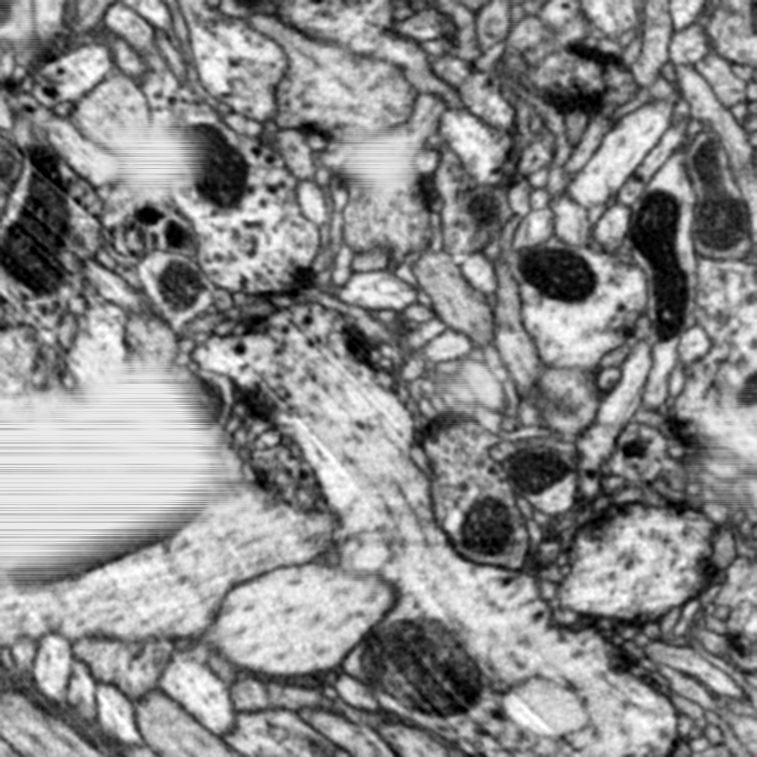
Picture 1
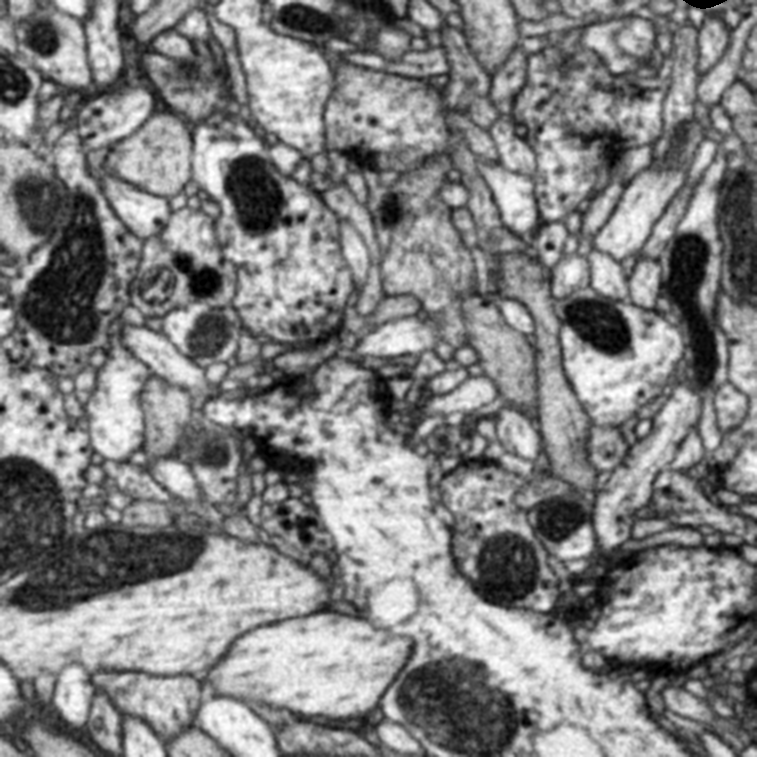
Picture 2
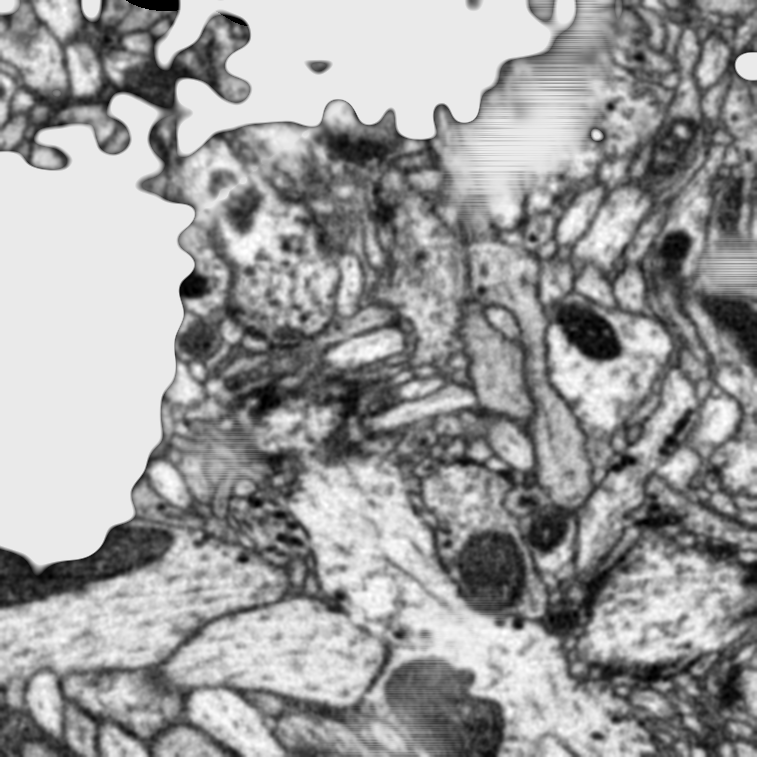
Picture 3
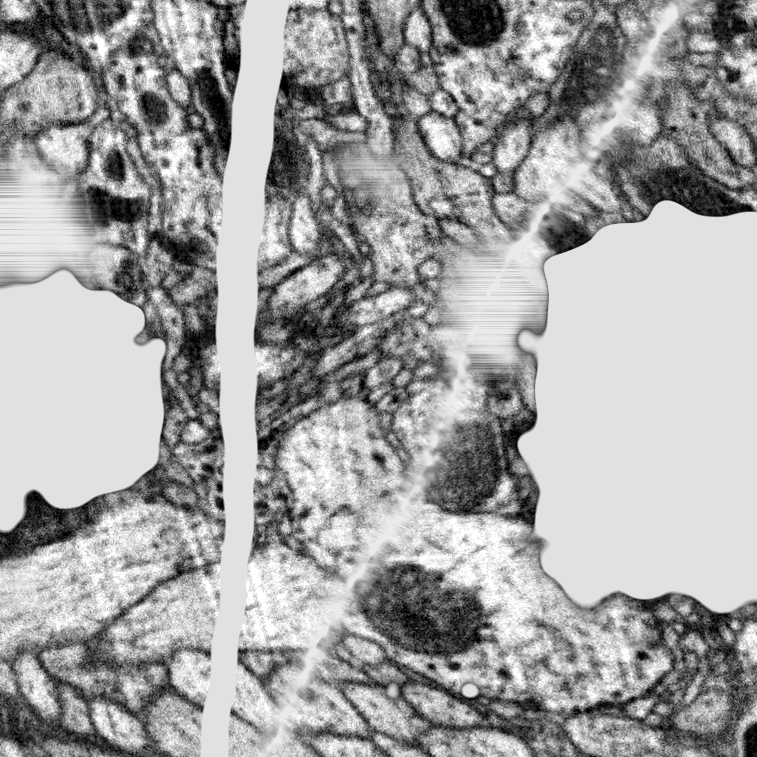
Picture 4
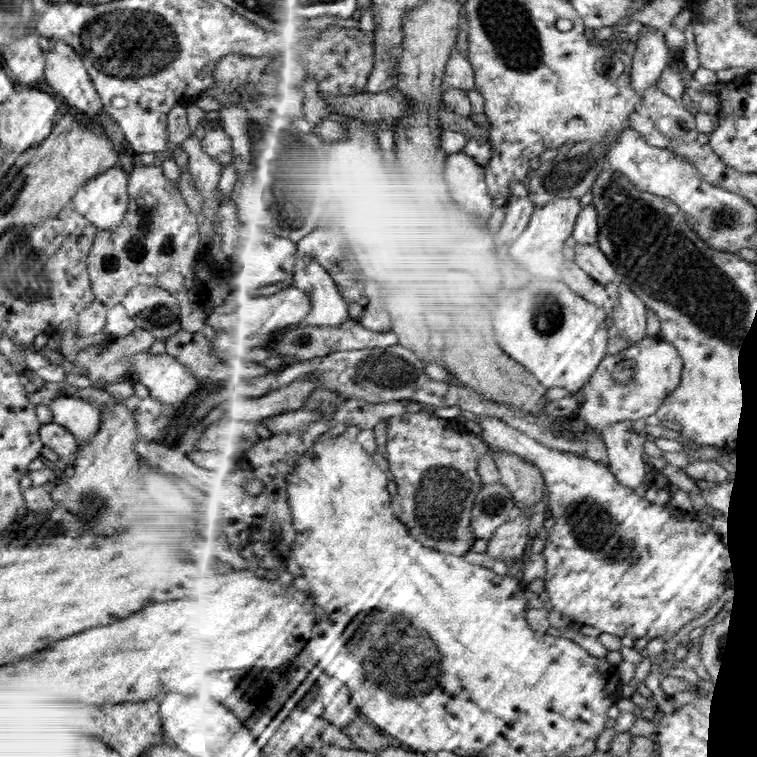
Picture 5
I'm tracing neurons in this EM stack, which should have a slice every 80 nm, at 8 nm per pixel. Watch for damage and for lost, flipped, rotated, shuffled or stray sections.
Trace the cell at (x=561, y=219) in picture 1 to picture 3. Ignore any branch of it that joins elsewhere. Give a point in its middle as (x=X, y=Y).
(x=592, y=286)

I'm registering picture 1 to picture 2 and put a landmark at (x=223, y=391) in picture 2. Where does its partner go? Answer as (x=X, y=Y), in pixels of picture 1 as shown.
(x=205, y=338)

